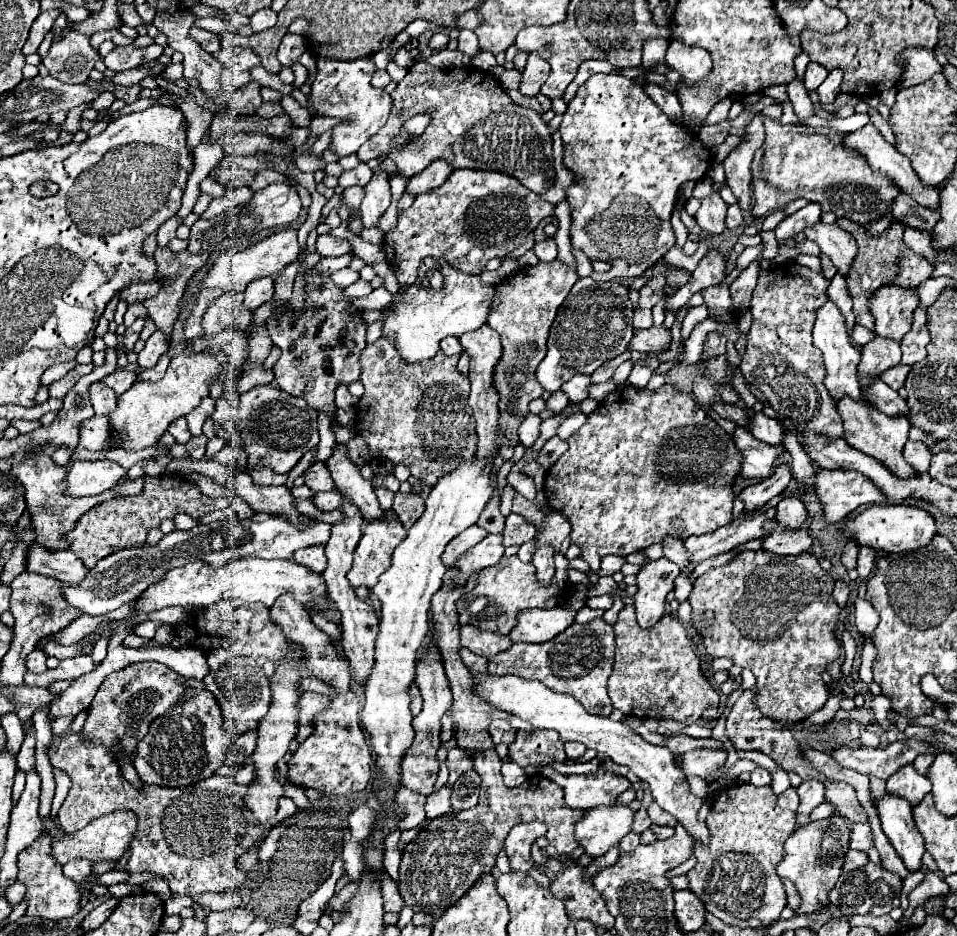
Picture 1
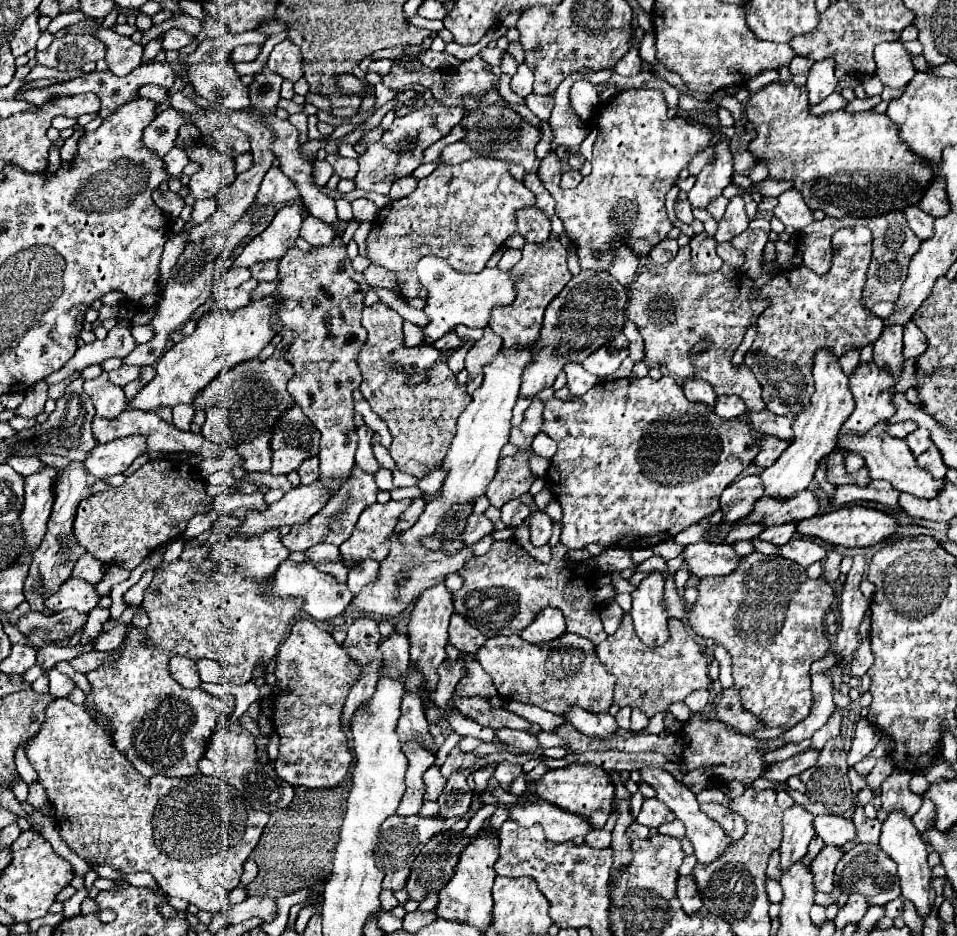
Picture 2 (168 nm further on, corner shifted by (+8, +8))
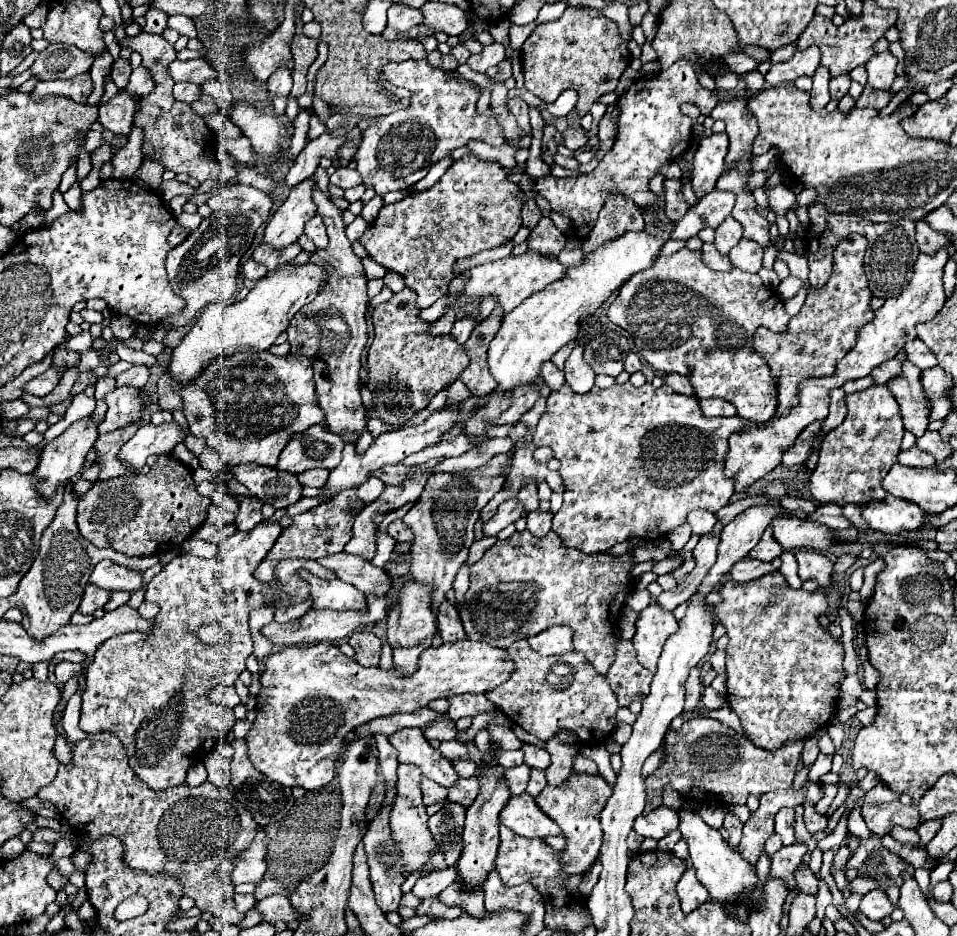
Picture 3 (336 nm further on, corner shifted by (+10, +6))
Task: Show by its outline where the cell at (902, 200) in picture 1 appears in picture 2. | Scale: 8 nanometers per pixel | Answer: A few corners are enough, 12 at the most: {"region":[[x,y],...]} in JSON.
{"region":[[918,206],[904,216],[920,242],[934,234],[934,218]]}

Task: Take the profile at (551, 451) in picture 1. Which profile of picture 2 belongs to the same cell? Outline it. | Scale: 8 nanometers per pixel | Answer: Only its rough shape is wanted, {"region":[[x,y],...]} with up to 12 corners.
{"region":[[540,434],[532,442],[532,450],[542,458],[552,458],[556,442],[546,434]]}

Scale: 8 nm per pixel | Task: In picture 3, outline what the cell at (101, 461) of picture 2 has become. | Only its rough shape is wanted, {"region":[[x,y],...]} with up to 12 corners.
{"region":[[174,422],[146,424],[120,448],[118,462],[140,470],[184,434]]}

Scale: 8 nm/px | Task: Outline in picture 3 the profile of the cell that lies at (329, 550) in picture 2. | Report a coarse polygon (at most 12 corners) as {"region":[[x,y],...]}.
{"region":[[338,552],[318,564],[364,594],[384,596],[384,570],[360,556]]}

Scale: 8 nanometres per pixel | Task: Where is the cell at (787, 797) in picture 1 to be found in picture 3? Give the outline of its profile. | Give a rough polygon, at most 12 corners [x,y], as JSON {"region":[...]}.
{"region":[[794,808],[776,814],[776,834],[786,846],[794,844]]}

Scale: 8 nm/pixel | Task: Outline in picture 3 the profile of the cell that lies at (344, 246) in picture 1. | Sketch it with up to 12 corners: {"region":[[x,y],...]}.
{"region":[[318,214],[308,220],[304,234],[324,248],[328,244],[324,222]]}

